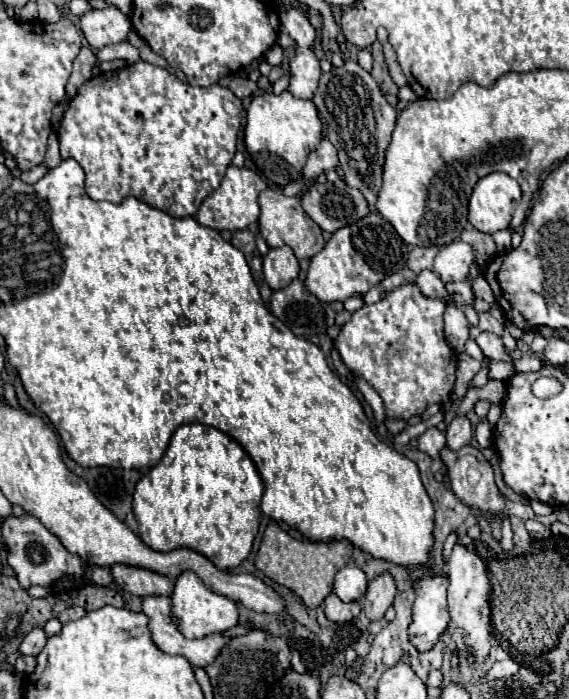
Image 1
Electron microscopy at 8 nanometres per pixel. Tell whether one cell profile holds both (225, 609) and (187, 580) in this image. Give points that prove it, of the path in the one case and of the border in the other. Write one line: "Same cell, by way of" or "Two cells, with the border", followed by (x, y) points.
Same cell, by way of (206, 595)

